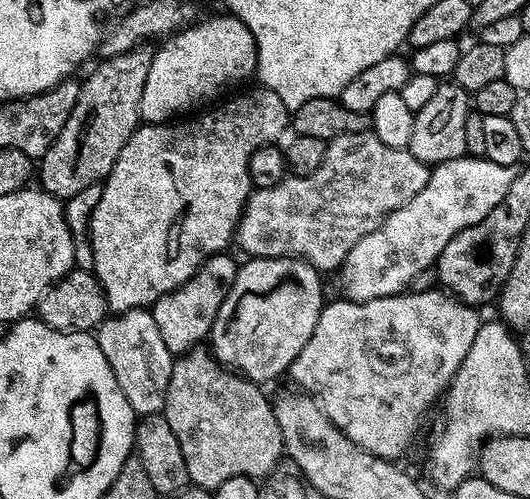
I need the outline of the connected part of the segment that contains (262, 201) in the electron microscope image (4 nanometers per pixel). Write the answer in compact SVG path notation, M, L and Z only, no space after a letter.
M372 130L367 132L356 132L355 134L343 134L328 141L325 146L325 157L323 162L319 164L319 170L315 170L306 176L286 175L283 182L279 182L279 186L271 186L270 188L254 188L249 194L249 201L245 204L245 209L241 215L241 221L237 223L237 234L235 237L236 247L241 247L246 257L260 258L262 256L295 256L303 257L307 263L313 265L318 272L328 274L329 271L340 269L341 264L345 260L345 255L351 250L351 246L355 246L355 242L359 242L359 238L363 238L367 234L371 234L385 217L390 216L395 210L399 210L399 206L403 206L407 202L411 202L411 198L415 198L415 194L419 194L419 190L423 190L423 186L427 186L429 181L430 165L419 162L419 158L415 158L409 153L408 148L392 148L386 146L385 143L379 142L379 138Z

